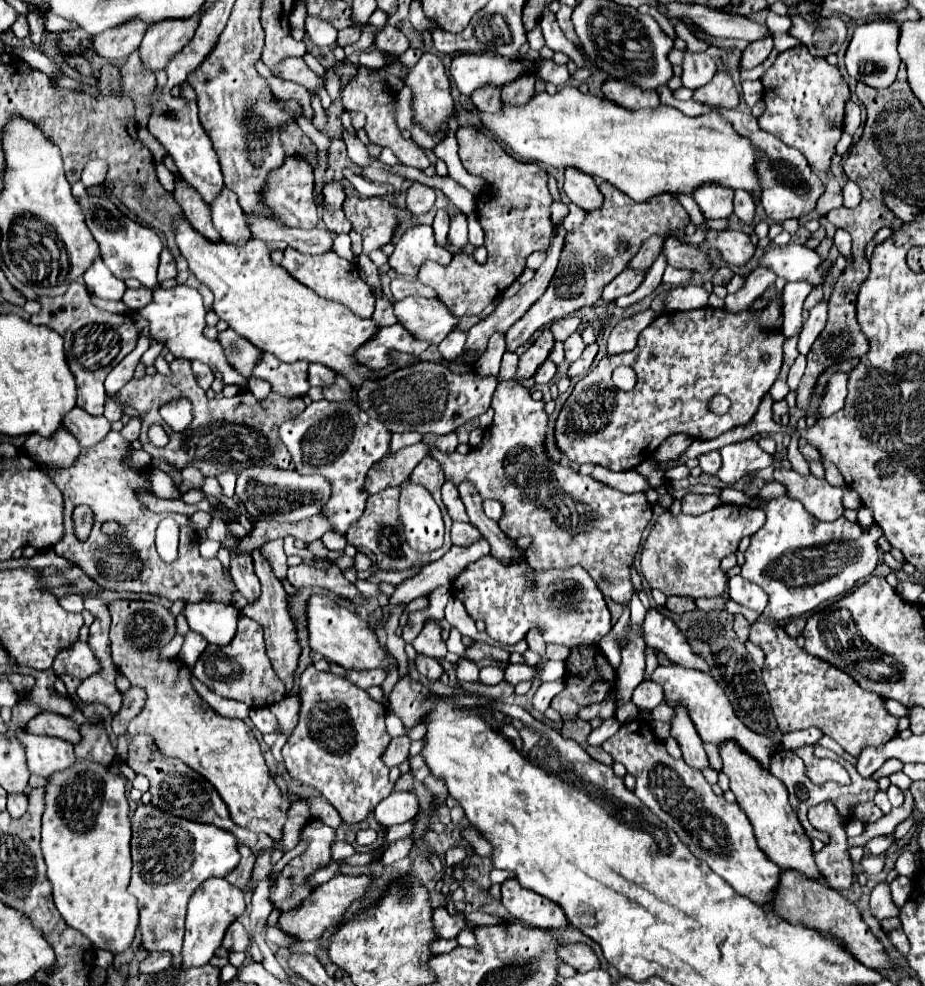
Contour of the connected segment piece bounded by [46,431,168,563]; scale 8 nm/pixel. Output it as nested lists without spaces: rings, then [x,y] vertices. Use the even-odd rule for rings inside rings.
[[[110,431],[108,437],[98,443],[96,447],[82,451],[78,461],[74,463],[74,467],[70,469],[56,469],[56,471],[46,471],[54,483],[58,485],[58,489],[64,493],[64,539],[60,543],[54,545],[54,551],[72,561],[78,559],[78,539],[74,535],[74,507],[76,505],[88,505],[94,515],[96,515],[96,523],[104,523],[104,521],[116,521],[122,527],[126,527],[126,531],[130,531],[130,535],[150,535],[150,531],[156,531],[158,523],[168,517],[168,513],[164,515],[156,515],[152,513],[140,499],[138,499],[138,491],[150,491],[152,493],[152,483],[150,483],[150,469],[136,469],[132,465],[124,465],[124,457],[132,451],[130,441],[126,441],[118,431]]]

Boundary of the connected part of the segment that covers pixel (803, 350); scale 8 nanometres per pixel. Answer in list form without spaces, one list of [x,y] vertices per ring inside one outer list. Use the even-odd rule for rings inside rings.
[[[820,301],[816,307],[810,309],[810,317],[804,321],[802,333],[798,337],[798,351],[800,351],[800,355],[808,355],[812,343],[816,341],[816,337],[820,335],[820,331],[826,325],[826,315],[828,315],[828,305],[824,301]]]

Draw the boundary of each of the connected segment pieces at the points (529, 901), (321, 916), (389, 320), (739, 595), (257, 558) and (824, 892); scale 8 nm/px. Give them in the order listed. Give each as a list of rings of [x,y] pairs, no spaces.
[[[508,879],[502,883],[502,903],[504,907],[522,923],[540,929],[568,929],[568,919],[556,903],[550,899],[522,889],[516,879]]]
[[[334,875],[330,881],[326,881],[324,885],[316,887],[310,893],[310,899],[306,899],[306,903],[302,903],[302,907],[296,907],[294,911],[282,913],[280,919],[278,919],[278,929],[282,933],[286,933],[288,937],[298,939],[298,941],[318,939],[330,925],[334,925],[336,921],[340,921],[340,917],[352,905],[352,901],[356,901],[356,899],[360,899],[364,895],[368,881],[370,881],[370,877],[366,877],[366,875],[362,875],[362,877]]]
[[[380,295],[380,297],[376,299],[376,311],[374,311],[372,319],[374,319],[376,323],[380,323],[382,327],[384,327],[384,325],[396,325],[396,323],[398,323],[398,319],[396,319],[396,315],[394,315],[394,305],[388,301],[386,295]]]
[[[740,575],[730,579],[728,593],[730,593],[732,601],[736,601],[736,603],[748,607],[748,609],[754,609],[754,611],[764,611],[764,607],[768,603],[766,591],[762,591],[762,587],[742,579]]]
[[[254,549],[252,553],[252,559],[254,559],[254,569],[256,569],[256,575],[262,583],[262,595],[254,601],[254,603],[248,603],[240,613],[258,621],[264,629],[264,639],[266,639],[266,655],[276,671],[276,675],[282,679],[282,683],[286,685],[286,691],[290,693],[292,685],[294,685],[294,671],[298,667],[298,657],[300,657],[300,645],[298,645],[298,639],[296,639],[296,627],[294,623],[290,621],[288,617],[288,609],[286,609],[286,591],[282,587],[282,583],[274,577],[272,573],[272,567],[270,563],[262,557],[260,549]]]
[[[782,871],[780,875],[780,889],[772,903],[774,913],[782,915],[788,923],[802,923],[804,927],[810,927],[822,935],[832,931],[832,939],[842,943],[862,965],[870,969],[892,969],[896,963],[888,957],[884,945],[876,939],[876,935],[870,931],[870,927],[862,921],[860,911],[854,903],[850,903],[846,897],[842,897],[838,891],[826,887],[824,881],[810,881],[798,875],[796,871]]]

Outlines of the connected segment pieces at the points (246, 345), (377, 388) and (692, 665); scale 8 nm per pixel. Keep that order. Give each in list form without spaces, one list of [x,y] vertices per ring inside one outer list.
[[[226,329],[218,333],[218,343],[226,351],[226,361],[232,369],[236,369],[246,379],[252,379],[252,369],[258,359],[262,359],[262,351],[254,347],[248,339],[242,339],[234,329]]]
[[[420,361],[416,365],[398,369],[386,375],[380,381],[366,381],[356,397],[352,397],[352,387],[340,375],[336,375],[334,387],[324,391],[324,397],[330,401],[350,399],[358,403],[372,419],[378,419],[390,433],[418,431],[418,433],[436,433],[446,435],[456,431],[466,421],[482,415],[490,407],[490,399],[498,385],[496,377],[468,377],[450,371],[440,363]]]
[[[656,609],[648,611],[642,631],[644,631],[646,643],[654,651],[664,653],[672,663],[688,669],[704,671],[704,673],[710,671],[710,665],[700,655],[694,655],[690,643],[686,643],[686,635],[682,635],[682,631],[674,625],[674,621],[664,617]]]

